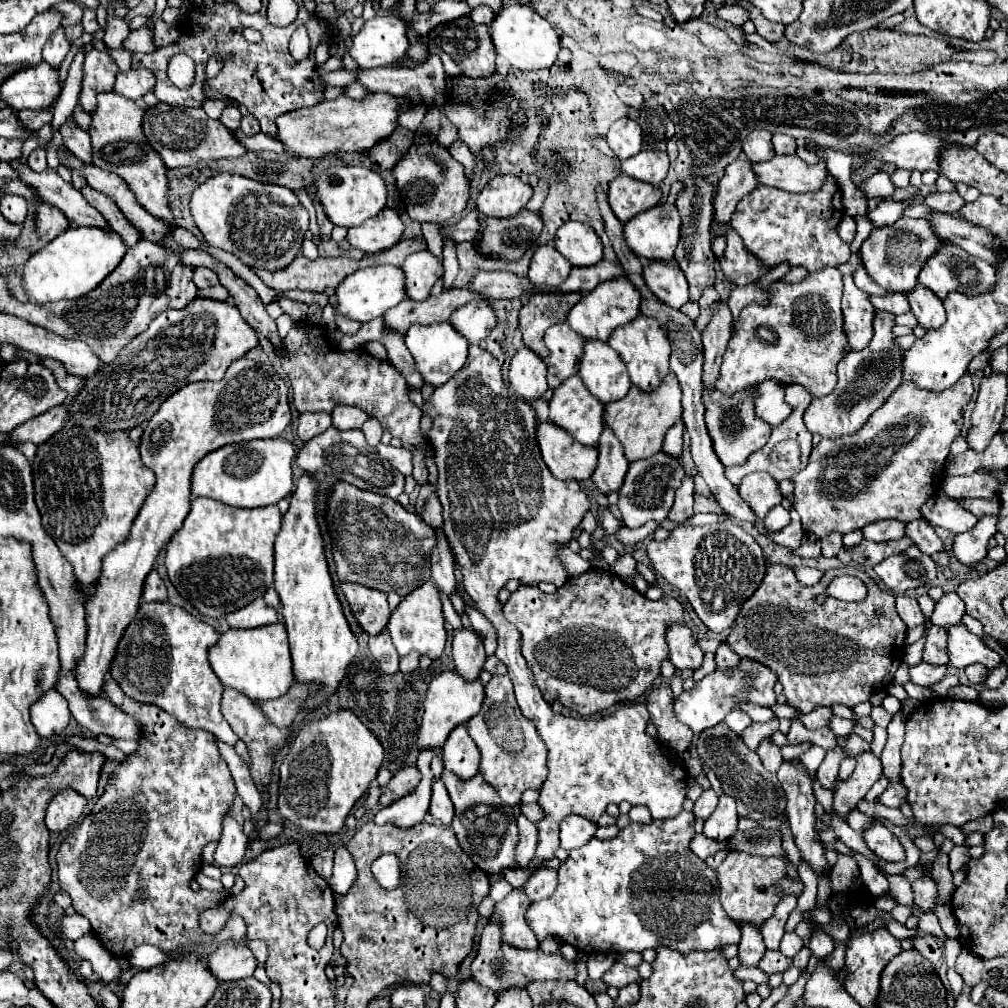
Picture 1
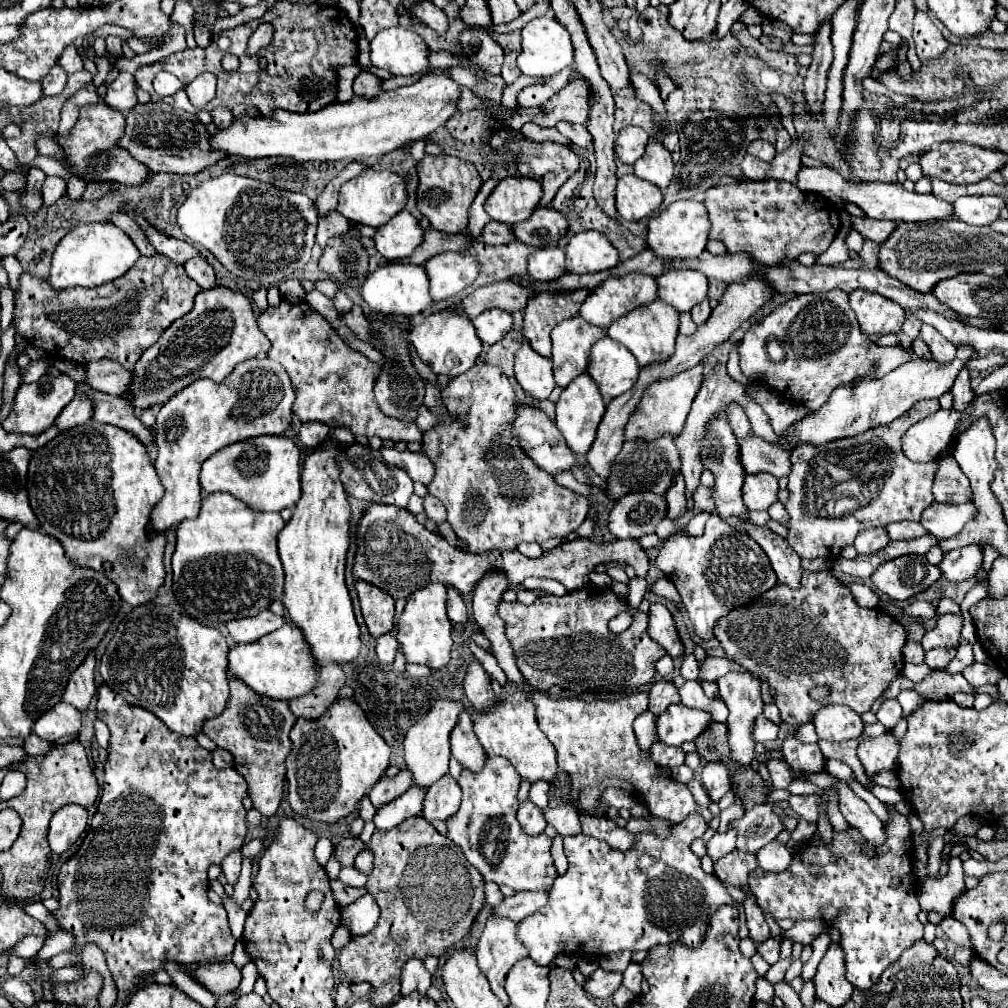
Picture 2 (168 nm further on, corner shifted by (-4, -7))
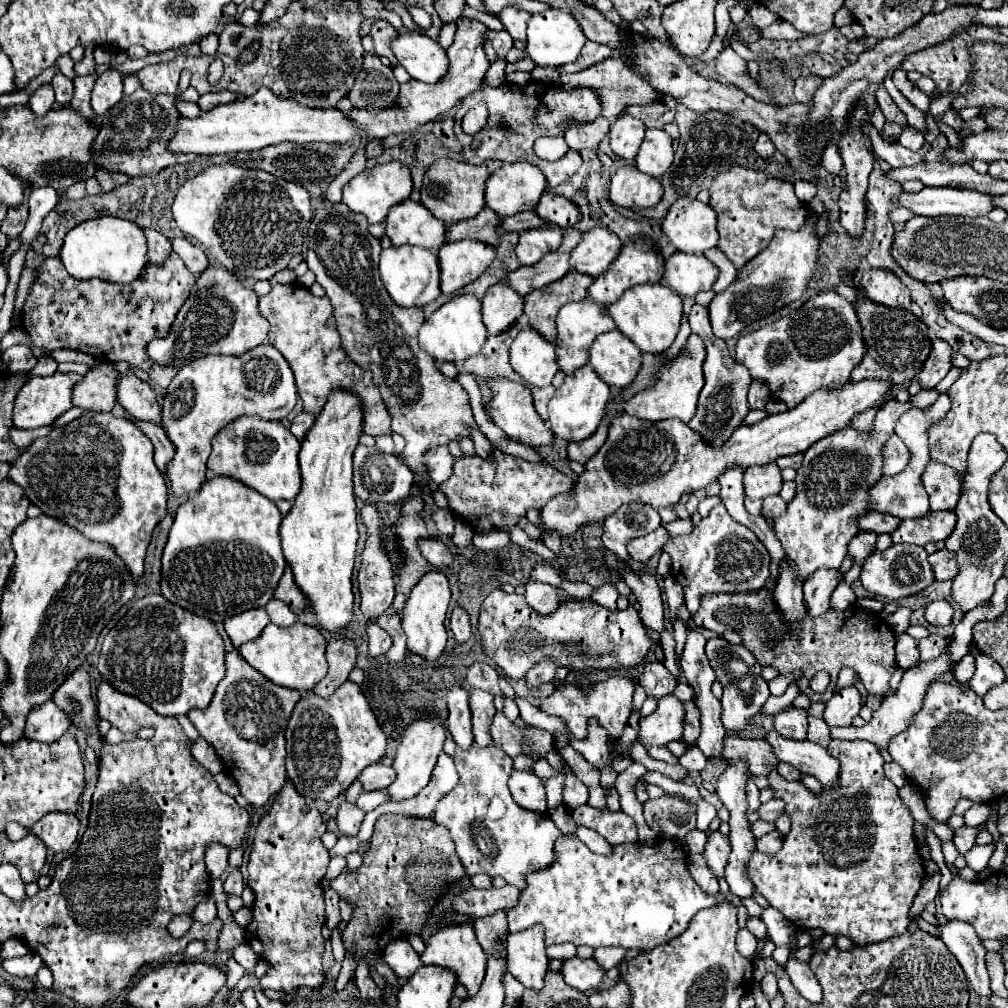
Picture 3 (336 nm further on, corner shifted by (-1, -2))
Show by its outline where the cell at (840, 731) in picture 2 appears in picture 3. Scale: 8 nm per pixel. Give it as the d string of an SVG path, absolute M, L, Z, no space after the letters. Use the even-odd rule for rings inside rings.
M855 687L839 689L827 703L823 711L823 719L829 727L843 727L851 725L853 717L861 709L861 695Z

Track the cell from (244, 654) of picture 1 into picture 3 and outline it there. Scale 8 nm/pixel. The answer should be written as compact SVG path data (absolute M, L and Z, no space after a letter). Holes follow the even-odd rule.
M269 623L255 641L241 645L237 651L253 669L263 673L263 677L267 677L275 685L291 687L297 691L309 691L327 673L325 647L327 639L317 627L309 627L303 623L293 623L291 627L279 627L275 623Z

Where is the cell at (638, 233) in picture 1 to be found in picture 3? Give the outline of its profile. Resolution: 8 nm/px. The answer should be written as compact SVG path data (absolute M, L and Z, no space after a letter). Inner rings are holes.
M681 197L669 207L661 229L677 251L699 255L717 245L715 223L717 215L707 203L693 197Z

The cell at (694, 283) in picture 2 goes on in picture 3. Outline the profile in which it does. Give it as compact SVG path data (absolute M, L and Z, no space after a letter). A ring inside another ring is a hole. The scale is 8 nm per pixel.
M677 251L665 259L663 283L677 295L695 297L699 291L709 291L717 279L717 267L703 255Z

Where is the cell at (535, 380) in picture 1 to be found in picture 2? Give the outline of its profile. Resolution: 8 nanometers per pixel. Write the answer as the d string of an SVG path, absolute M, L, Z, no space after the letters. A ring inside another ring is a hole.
M526 340L516 352L514 378L526 390L526 394L538 400L548 398L556 386L554 376L552 376L552 360L534 352Z

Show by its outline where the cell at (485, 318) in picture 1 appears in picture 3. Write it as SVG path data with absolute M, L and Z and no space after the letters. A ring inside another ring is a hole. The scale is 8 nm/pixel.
M493 285L483 297L483 323L489 335L509 329L523 313L523 297L505 285Z

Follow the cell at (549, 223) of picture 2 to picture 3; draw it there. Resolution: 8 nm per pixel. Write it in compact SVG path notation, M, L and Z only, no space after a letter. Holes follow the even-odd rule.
M549 191L543 193L543 197L539 199L539 205L535 207L535 213L547 223L547 225L555 225L559 229L567 229L567 227L573 227L581 213L577 209L575 203L571 203L569 199L565 197L559 197L559 195L553 195Z

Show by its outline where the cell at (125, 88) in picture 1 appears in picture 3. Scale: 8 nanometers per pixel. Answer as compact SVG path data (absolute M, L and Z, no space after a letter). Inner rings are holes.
M105 71L95 81L95 87L93 87L93 93L91 93L91 107L93 107L95 115L103 115L121 97L123 97L121 73L119 71Z

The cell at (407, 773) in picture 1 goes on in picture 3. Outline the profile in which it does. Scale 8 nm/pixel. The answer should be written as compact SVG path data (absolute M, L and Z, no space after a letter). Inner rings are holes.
M375 763L375 765L367 767L359 775L359 781L363 783L365 791L387 789L387 785L391 785L391 781L395 781L395 769L393 767L385 767L383 763Z

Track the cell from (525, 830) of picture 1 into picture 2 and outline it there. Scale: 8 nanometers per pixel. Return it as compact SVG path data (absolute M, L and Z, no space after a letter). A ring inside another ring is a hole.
M524 800L520 804L518 820L520 820L522 828L526 830L526 834L540 834L546 828L546 818L544 818L542 810L534 802L530 802L530 800Z

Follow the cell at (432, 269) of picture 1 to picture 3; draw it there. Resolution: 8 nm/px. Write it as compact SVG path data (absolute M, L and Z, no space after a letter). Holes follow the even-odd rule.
M471 239L455 241L445 243L437 257L441 271L441 291L457 293L489 267L495 257L495 247Z

